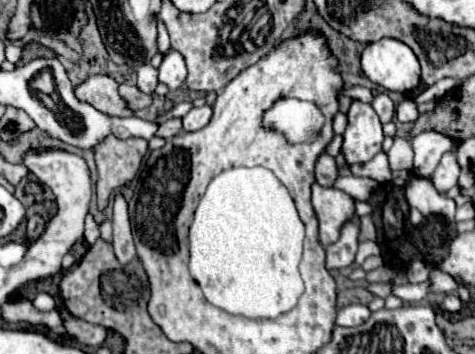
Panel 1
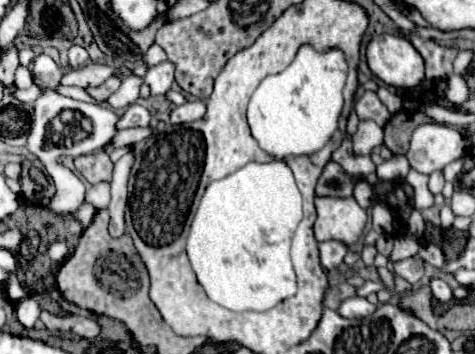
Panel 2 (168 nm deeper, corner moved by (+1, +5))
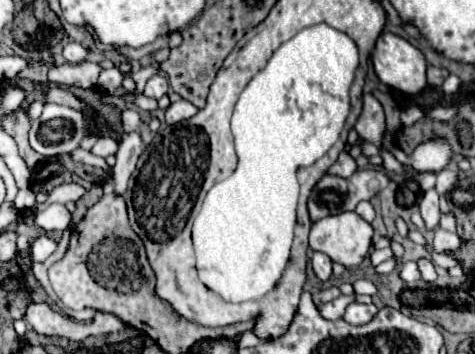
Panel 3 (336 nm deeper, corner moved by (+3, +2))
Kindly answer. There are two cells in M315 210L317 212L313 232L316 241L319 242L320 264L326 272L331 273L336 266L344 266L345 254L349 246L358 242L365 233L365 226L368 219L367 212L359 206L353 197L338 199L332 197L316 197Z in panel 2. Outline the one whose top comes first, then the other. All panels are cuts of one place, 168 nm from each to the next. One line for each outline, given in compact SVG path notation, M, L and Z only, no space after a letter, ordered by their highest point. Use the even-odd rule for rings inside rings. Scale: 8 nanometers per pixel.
M316 197L315 210L317 217L313 232L319 243L337 240L351 247L365 233L369 216L353 197Z
M330 240L319 243L320 264L326 272L331 273L336 266L344 266L345 254L349 248L345 244L338 243L337 240Z

